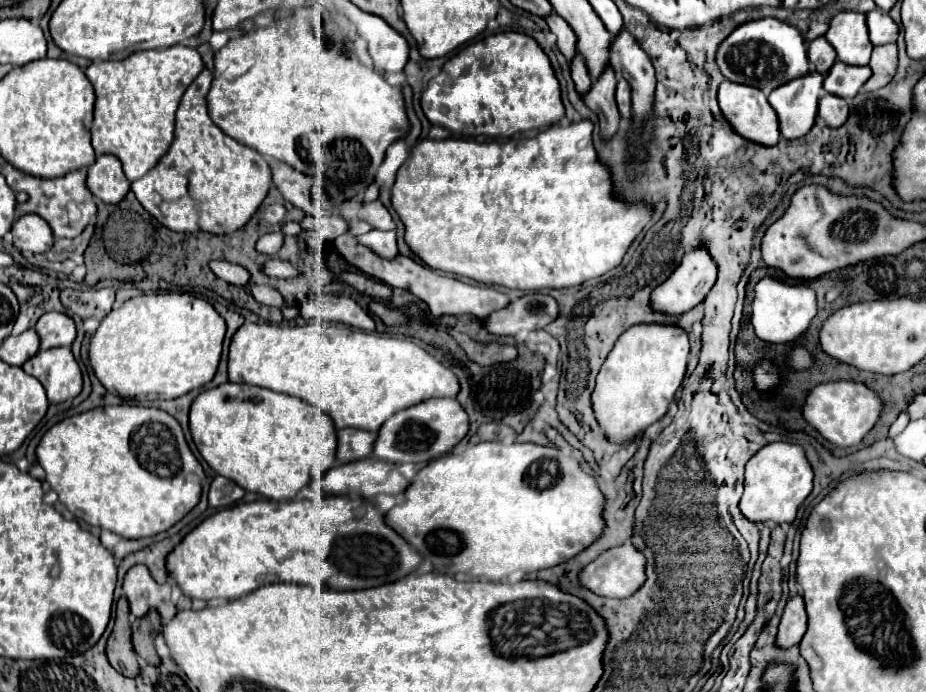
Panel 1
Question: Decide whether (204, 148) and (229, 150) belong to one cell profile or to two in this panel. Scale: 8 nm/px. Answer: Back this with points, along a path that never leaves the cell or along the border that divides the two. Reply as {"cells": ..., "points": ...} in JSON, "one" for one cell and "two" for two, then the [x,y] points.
{"cells":"one","points":[[217,152]]}

